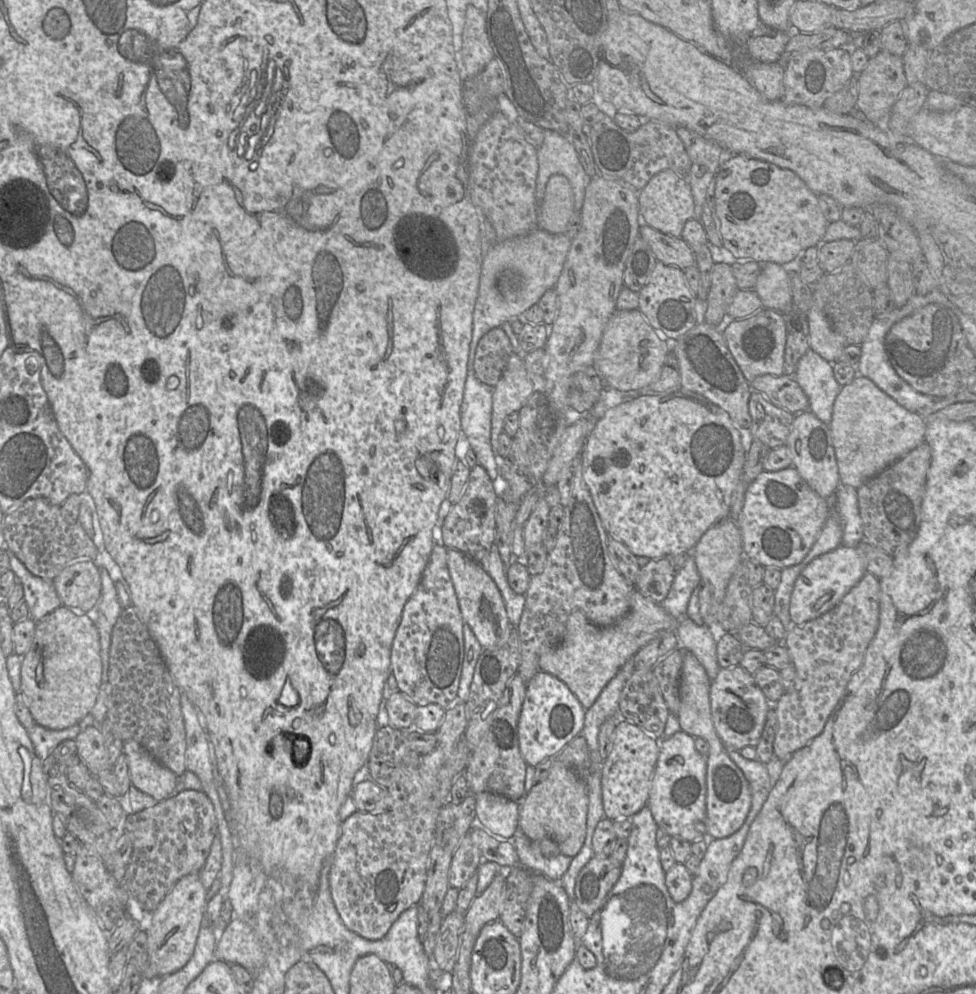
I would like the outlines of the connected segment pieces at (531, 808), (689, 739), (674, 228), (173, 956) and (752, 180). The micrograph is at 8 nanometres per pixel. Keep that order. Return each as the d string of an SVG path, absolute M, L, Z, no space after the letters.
M553 763L548 776L543 781L535 783L529 793L518 802L519 828L531 841L549 838L557 843L561 855L574 858L579 853L586 837L588 794L584 780L571 767Z
M682 730L669 739L660 742L658 761L649 793L647 807L658 826L671 837L679 837L690 843L705 840L706 836L706 772L707 758L702 757L695 748L695 738Z
M664 170L653 176L638 194L641 220L664 234L681 237L687 221L694 218L694 199L687 178L672 170Z
M199 873L185 875L175 883L152 912L152 920L146 930L147 951L150 967L156 976L165 977L180 970L191 958L203 925L203 914L207 904L206 891Z
M733 155L719 166L715 177L714 201L723 246L738 261L776 263L783 266L789 274L790 266L800 253L822 243L830 224L820 207L818 195L796 173L747 155Z

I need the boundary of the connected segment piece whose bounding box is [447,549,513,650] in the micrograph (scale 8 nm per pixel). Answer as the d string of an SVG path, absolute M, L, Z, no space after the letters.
M447 549L447 565L464 623L470 626L483 650L502 647L513 627L508 620L504 600L493 579L479 563L454 549Z

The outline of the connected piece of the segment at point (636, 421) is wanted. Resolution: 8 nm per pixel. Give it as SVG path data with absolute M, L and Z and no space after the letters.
M680 388L673 392L637 396L609 408L596 422L594 429L587 437L580 454L580 461L583 479L607 534L625 544L636 557L654 559L673 556L682 551L693 551L710 527L729 517L732 495L742 479L746 455L747 435L734 424L729 414L704 396Z

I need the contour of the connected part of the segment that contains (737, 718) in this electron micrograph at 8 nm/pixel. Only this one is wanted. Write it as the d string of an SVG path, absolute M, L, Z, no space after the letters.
M740 665L720 669L717 677L711 681L710 703L713 725L720 740L725 748L738 751L745 747L757 746L767 712L774 707L755 683L754 676Z

